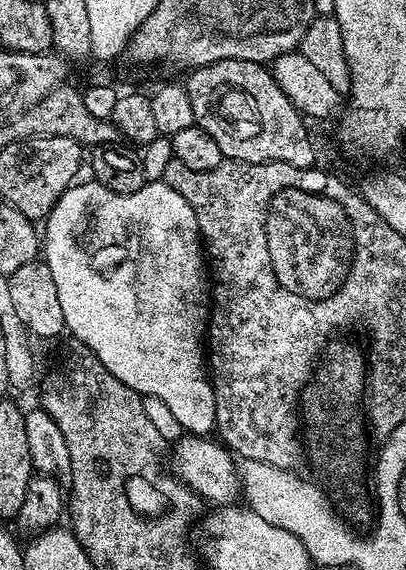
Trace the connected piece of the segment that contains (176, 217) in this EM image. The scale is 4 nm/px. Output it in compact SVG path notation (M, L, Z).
M95 179L87 180L72 184L60 196L56 206L49 211L42 225L42 260L50 267L50 275L54 275L54 283L58 287L58 300L62 302L64 328L75 340L90 347L90 351L98 355L102 367L106 367L106 371L110 371L114 379L122 379L126 387L130 387L143 398L162 399L162 403L170 407L174 419L178 419L178 423L184 428L185 434L211 434L216 427L216 404L210 370L206 364L210 281L206 276L206 253L202 248L202 238L198 219L194 215L194 207L190 207L190 203L186 203L186 199L182 199L182 195L178 195L178 191L174 191L174 187L170 187L163 180L147 182L133 193L115 193L110 191L110 187L98 184Z

